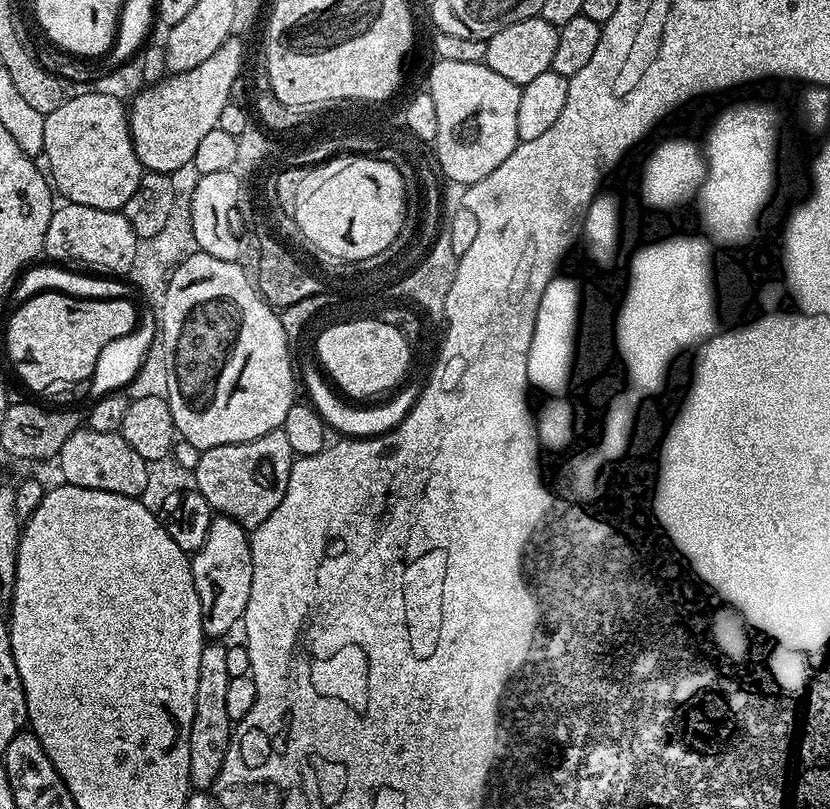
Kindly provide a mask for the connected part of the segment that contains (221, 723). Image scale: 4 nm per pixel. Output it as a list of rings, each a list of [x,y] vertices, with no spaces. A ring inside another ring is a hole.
[[[205,643],[202,666],[198,666],[198,694],[194,694],[194,722],[190,726],[190,784],[196,790],[208,790],[215,785],[232,741],[234,722],[226,714],[226,690],[232,677],[226,666],[226,654],[223,643]]]

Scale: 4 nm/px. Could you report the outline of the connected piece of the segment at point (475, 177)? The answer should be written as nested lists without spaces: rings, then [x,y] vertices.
[[[436,60],[428,72],[426,91],[434,98],[434,110],[438,114],[438,134],[434,141],[436,160],[444,171],[443,179],[462,182],[466,185],[478,182],[498,170],[498,166],[508,163],[510,154],[518,143],[518,98],[521,85],[494,74],[485,63],[446,62]]]

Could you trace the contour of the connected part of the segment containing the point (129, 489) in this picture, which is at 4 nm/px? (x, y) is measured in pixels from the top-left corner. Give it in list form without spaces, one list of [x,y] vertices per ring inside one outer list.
[[[87,426],[77,428],[74,434],[70,434],[70,438],[66,438],[66,446],[62,446],[58,463],[60,463],[60,472],[64,475],[61,477],[74,486],[82,486],[90,490],[106,490],[114,494],[135,496],[137,498],[140,498],[143,491],[146,490],[149,461],[144,460],[142,454],[138,454],[138,450],[134,450],[134,446],[130,446],[130,442],[126,442],[126,438],[120,435],[119,432],[98,434],[98,430]]]

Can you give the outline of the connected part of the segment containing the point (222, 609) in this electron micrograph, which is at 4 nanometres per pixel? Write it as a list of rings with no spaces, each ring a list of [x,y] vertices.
[[[213,515],[212,525],[206,534],[206,542],[191,557],[194,574],[194,590],[198,590],[198,602],[202,606],[202,626],[205,637],[224,638],[232,627],[239,625],[244,619],[246,602],[250,602],[250,582],[254,578],[252,565],[252,541],[249,529],[243,528],[228,516]]]

